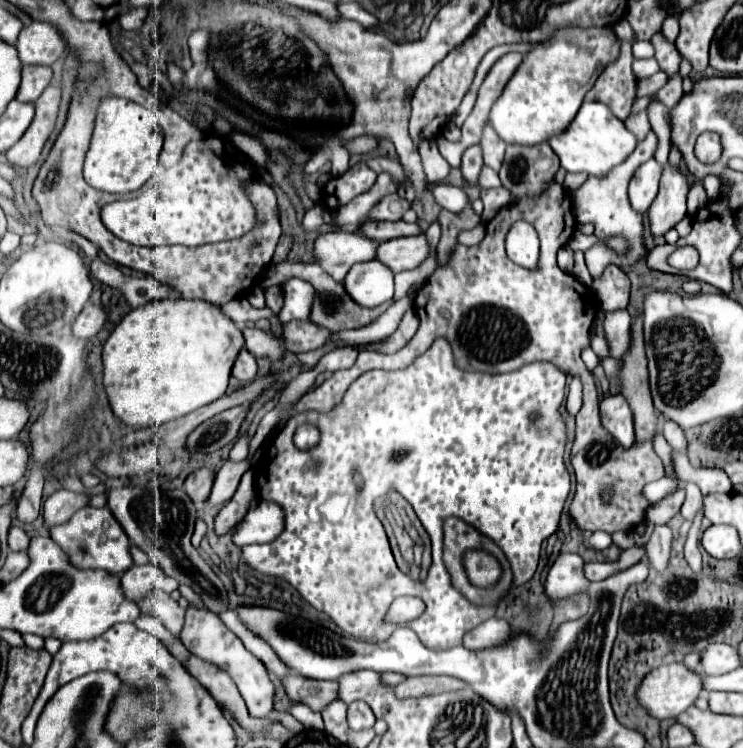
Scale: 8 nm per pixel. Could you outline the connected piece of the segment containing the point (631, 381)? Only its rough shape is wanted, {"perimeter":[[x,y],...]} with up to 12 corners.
{"perimeter":[[641,318],[631,326],[621,394],[637,440],[651,440],[657,414],[649,394]]}

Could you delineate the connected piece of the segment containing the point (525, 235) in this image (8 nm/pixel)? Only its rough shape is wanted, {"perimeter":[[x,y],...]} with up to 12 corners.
{"perimeter":[[529,222],[507,234],[507,256],[539,268],[539,238]]}

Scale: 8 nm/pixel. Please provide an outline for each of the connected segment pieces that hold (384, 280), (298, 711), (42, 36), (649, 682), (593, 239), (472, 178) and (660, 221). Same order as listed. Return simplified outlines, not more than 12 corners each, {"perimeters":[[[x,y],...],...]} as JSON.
{"perimeters":[[[379,260],[345,276],[351,298],[375,308],[393,298],[393,272]],[[293,704],[291,712],[305,728],[325,730],[321,714]],[[31,22],[15,48],[23,64],[51,66],[67,52],[55,24]],[[685,664],[649,672],[637,690],[655,718],[677,718],[703,692]],[[575,232],[571,250],[585,252],[599,242],[597,236]],[[481,148],[465,150],[459,170],[475,186],[483,168]],[[667,162],[649,208],[653,236],[687,216],[687,176]]]}

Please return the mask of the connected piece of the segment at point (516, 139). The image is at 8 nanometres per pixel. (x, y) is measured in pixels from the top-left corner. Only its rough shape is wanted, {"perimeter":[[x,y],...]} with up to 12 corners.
{"perimeter":[[533,48],[491,108],[505,144],[533,146],[575,118],[601,68]]}

